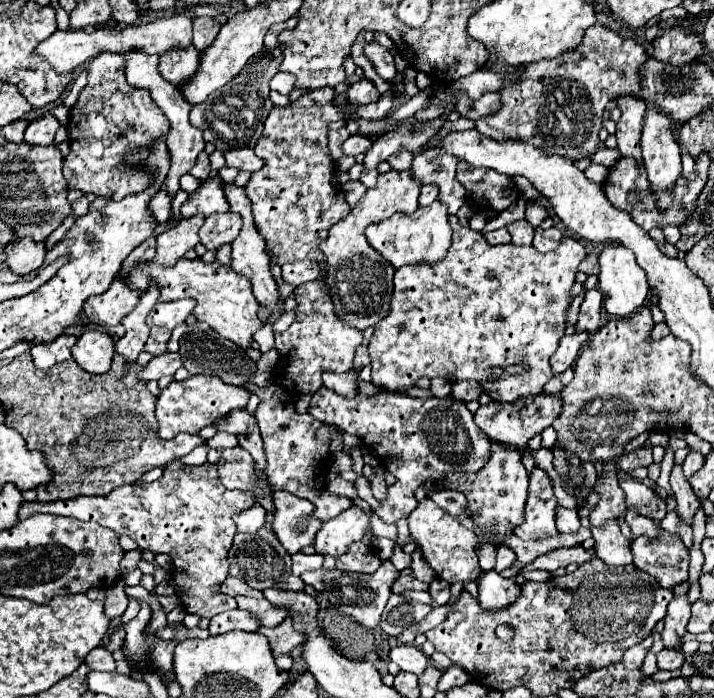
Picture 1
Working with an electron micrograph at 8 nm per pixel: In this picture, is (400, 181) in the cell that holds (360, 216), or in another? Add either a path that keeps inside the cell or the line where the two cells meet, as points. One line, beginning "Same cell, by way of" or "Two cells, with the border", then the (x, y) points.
Same cell, by way of (384, 202)

